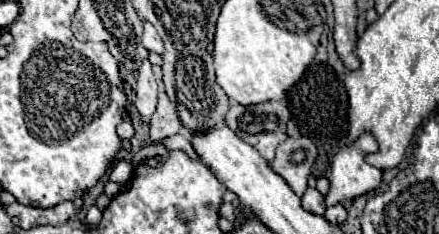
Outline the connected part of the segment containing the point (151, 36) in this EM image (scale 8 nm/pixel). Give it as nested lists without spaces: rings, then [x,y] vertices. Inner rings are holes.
[[[142,21],[144,27],[144,35],[142,35],[142,45],[148,51],[156,51],[158,55],[162,55],[162,39],[158,39],[158,33],[154,29],[154,25],[150,25],[148,21]]]

